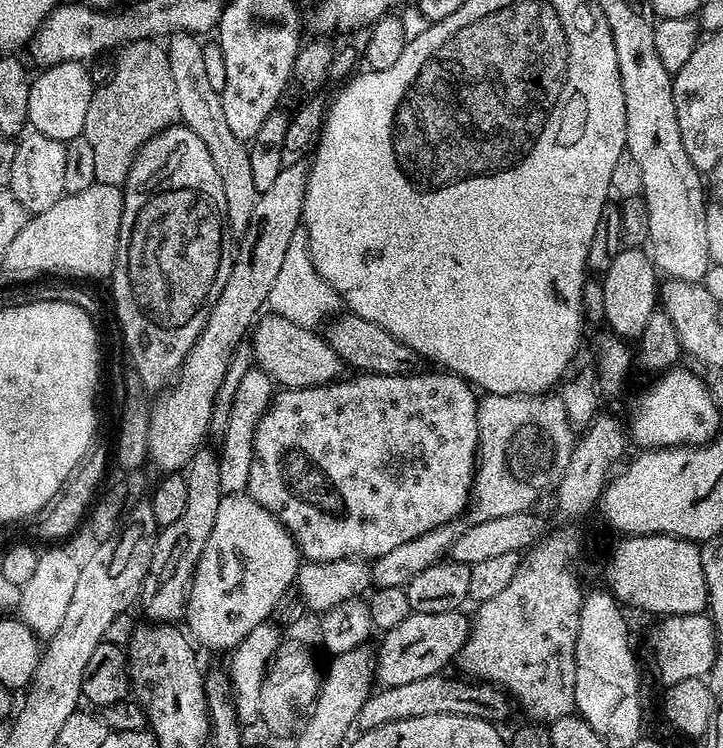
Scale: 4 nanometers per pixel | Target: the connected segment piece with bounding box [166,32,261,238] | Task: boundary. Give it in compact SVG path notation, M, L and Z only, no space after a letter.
M173 32L166 40L170 74L174 77L174 95L178 98L179 119L187 128L194 130L202 142L206 142L206 150L210 150L210 158L218 170L218 178L222 178L222 194L226 194L226 218L231 235L239 238L244 235L250 214L254 214L254 202L258 202L261 193L254 186L254 156L245 141L234 138L226 122L226 114L222 111L220 92L214 90L206 75L206 62L202 59L204 44L196 40L199 39L191 32Z

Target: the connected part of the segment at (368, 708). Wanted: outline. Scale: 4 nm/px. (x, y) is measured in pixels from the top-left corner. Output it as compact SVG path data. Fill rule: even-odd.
M437 674L418 678L418 682L406 682L406 686L390 686L373 691L366 698L362 710L358 710L355 727L369 732L375 728L386 726L390 722L398 722L406 718L422 718L426 714L454 714L455 716L473 716L479 720L501 722L508 716L510 697L495 684L477 682L459 675Z

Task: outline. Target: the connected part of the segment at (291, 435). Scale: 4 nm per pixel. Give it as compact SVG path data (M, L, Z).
M417 370L407 376L391 376L390 374L362 372L352 374L349 380L347 380L347 378L341 378L333 380L331 384L319 384L318 386L310 386L309 388L286 388L277 391L275 395L273 395L272 402L269 404L268 409L260 416L260 421L254 434L254 462L250 466L250 482L248 483L247 495L253 496L261 506L266 510L270 510L270 514L274 514L274 518L278 518L278 522L282 522L282 526L294 538L296 548L300 551L301 557L303 557L305 561L334 562L335 560L363 560L365 562L371 562L380 556L390 554L390 550L396 549L397 546L402 546L402 542L410 542L435 528L441 528L444 524L453 523L457 518L460 518L456 516L463 517L465 515L472 498L472 482L476 478L476 465L478 463L478 449L480 446L480 430L478 428L478 410L480 406L478 403L478 392L473 385L469 384L468 381L460 376L454 375L453 372L443 370L432 371L436 372Z

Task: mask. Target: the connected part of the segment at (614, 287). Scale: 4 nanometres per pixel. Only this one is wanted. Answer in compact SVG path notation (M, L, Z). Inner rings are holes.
M640 246L621 247L618 258L610 262L610 270L602 276L602 316L608 319L613 333L620 338L639 338L650 322L650 314L658 308L658 269L651 255Z

